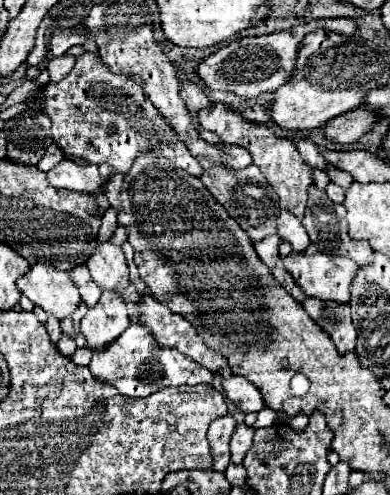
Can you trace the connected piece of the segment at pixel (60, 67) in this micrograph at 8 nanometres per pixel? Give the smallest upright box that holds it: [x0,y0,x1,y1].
[44,55,76,83]

